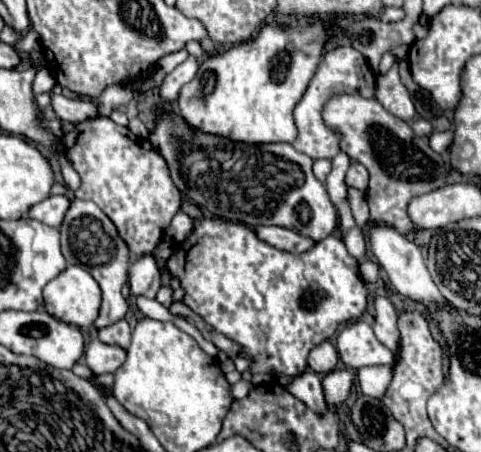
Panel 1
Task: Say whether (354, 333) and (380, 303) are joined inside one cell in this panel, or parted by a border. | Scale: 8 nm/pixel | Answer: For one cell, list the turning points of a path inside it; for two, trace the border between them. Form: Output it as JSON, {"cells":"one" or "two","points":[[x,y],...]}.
{"cells":"two","points":[[371,322],[375,336],[377,336],[377,338],[383,344],[385,344],[387,348],[390,348],[393,351],[393,354],[396,355]]}

